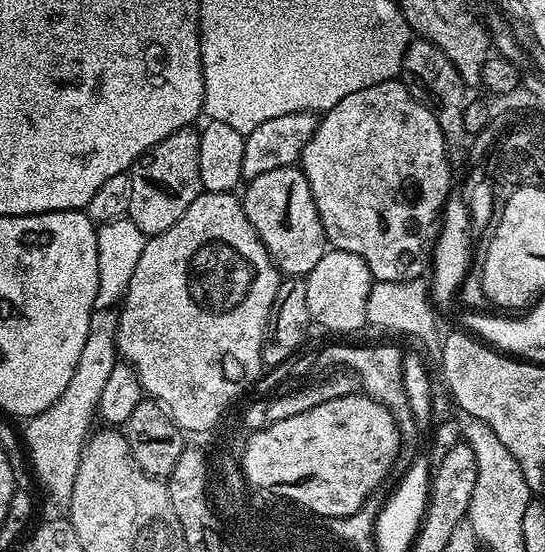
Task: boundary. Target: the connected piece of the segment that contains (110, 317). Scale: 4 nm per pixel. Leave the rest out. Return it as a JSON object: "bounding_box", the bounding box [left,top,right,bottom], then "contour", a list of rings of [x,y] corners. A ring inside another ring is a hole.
{"bounding_box":[25,308,119,514],"contour":[[[114,308],[93,310],[88,323],[87,341],[84,342],[75,374],[68,381],[67,389],[47,410],[26,422],[25,445],[33,473],[47,493],[46,514],[58,514],[58,510],[68,506],[70,501],[81,451],[92,430],[90,422],[96,418],[100,394],[103,393],[111,370],[119,361],[117,329],[118,312]]]}

